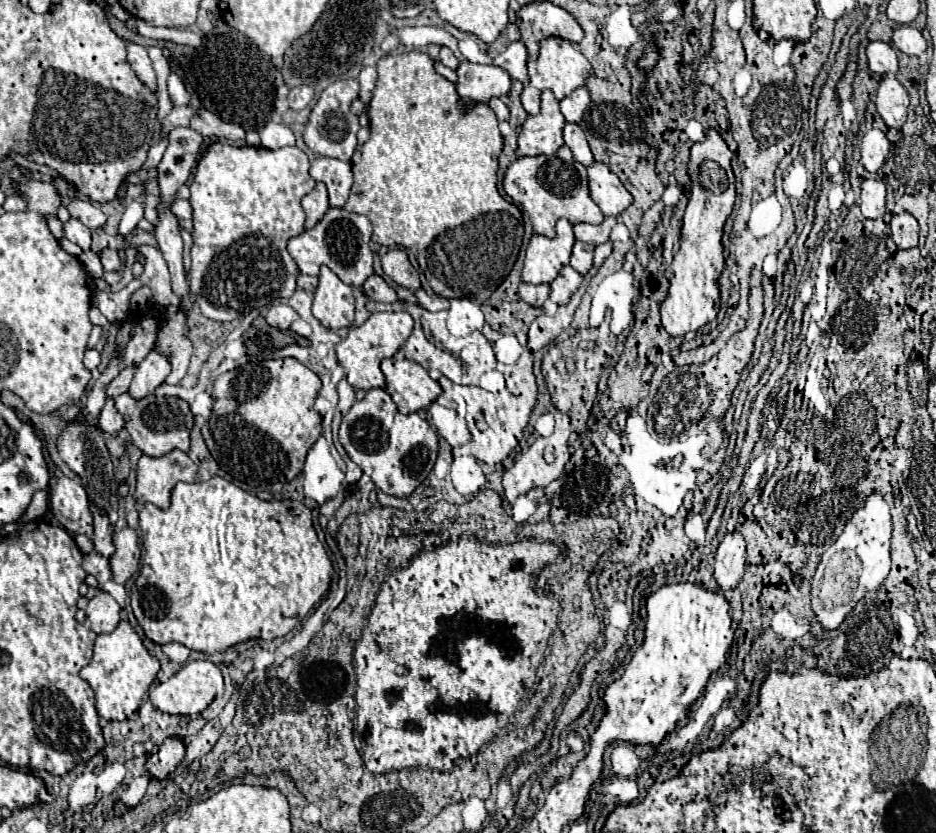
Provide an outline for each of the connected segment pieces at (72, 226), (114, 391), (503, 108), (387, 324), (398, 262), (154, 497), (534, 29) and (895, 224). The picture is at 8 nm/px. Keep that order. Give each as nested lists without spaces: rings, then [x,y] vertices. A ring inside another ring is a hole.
[[[71,217],[67,223],[63,223],[63,233],[65,233],[65,237],[69,241],[77,243],[81,249],[89,249],[91,247],[91,233],[79,219]]]
[[[127,367],[127,369],[123,369],[123,371],[121,371],[113,381],[111,381],[111,385],[107,387],[107,397],[115,399],[117,395],[127,393],[127,389],[129,389],[129,385],[131,385],[131,379],[133,379],[133,375],[135,375],[135,367]]]
[[[493,97],[489,103],[487,103],[493,111],[495,111],[495,115],[497,115],[497,119],[499,121],[505,121],[507,117],[509,117],[509,109],[507,109],[507,105],[501,101],[501,99],[497,99],[497,97]]]
[[[405,311],[373,313],[373,315],[369,315],[369,319],[363,325],[353,327],[349,331],[349,335],[345,339],[341,339],[341,343],[337,343],[337,347],[335,347],[337,359],[345,367],[347,381],[355,389],[363,389],[363,391],[369,391],[369,389],[375,389],[375,387],[383,389],[385,377],[379,369],[379,363],[385,357],[393,357],[397,353],[397,349],[409,339],[411,331],[413,331],[413,319]]]
[[[393,249],[393,251],[387,251],[383,257],[381,257],[381,263],[383,263],[383,271],[389,279],[393,279],[397,285],[409,289],[409,291],[417,291],[421,287],[421,281],[419,281],[419,273],[417,269],[411,265],[407,253],[403,249]]]
[[[175,449],[159,459],[143,455],[137,465],[137,503],[153,503],[161,509],[169,507],[169,495],[175,483],[197,479],[197,465],[187,453]]]
[[[533,1],[529,5],[523,5],[517,11],[517,27],[531,59],[537,59],[539,41],[543,37],[555,35],[573,43],[579,43],[583,39],[583,29],[579,23],[565,9],[549,1]]]
[[[911,213],[891,217],[891,237],[899,249],[911,249],[919,241],[919,225]]]

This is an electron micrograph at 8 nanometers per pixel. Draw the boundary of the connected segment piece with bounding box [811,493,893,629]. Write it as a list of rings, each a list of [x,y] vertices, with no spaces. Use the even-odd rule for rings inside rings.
[[[873,493],[865,499],[865,505],[853,513],[831,549],[821,555],[811,585],[811,599],[813,611],[825,629],[837,629],[855,603],[887,579],[891,571],[891,533],[889,503],[881,493]]]

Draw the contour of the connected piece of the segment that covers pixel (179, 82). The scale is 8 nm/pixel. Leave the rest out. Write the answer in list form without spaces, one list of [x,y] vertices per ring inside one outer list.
[[[169,59],[169,63],[171,63],[171,75],[169,75],[169,95],[171,95],[171,101],[177,107],[187,105],[189,103],[189,93],[187,93],[185,85],[183,85],[183,79],[177,75],[177,71],[173,71],[175,63],[171,59]]]

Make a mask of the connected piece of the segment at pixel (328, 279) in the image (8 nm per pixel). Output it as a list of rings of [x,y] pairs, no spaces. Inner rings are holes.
[[[327,265],[321,267],[319,285],[313,299],[313,315],[321,325],[339,329],[347,327],[355,315],[353,287],[343,283]]]

